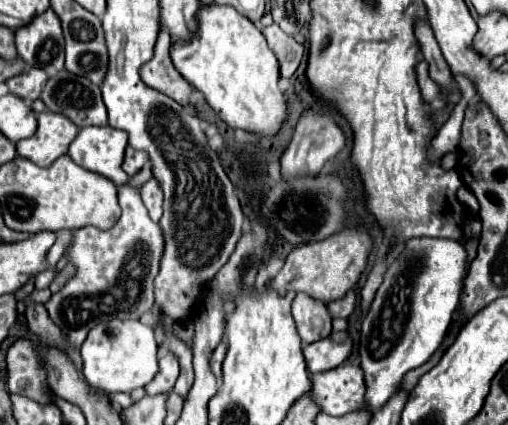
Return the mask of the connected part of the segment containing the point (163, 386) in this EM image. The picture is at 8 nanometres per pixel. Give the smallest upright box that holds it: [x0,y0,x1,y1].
[145,351,179,395]

